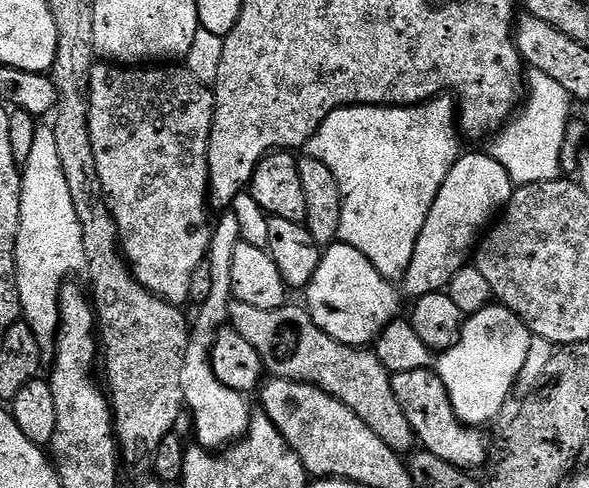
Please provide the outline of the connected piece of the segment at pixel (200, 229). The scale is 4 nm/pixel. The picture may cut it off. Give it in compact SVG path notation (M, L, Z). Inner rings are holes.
M96 62L91 68L91 77L89 78L89 138L93 144L93 158L97 160L97 178L101 182L103 192L107 195L107 205L115 219L115 225L119 231L119 246L123 250L123 258L131 266L131 273L137 278L137 282L141 282L141 286L145 286L145 290L149 290L153 294L157 294L165 302L170 304L186 305L191 299L189 294L189 282L193 278L193 270L197 270L197 266L204 264L207 258L207 251L211 245L211 229L212 225L207 224L207 212L209 213L209 193L207 191L207 155L209 154L209 134L213 126L213 114L215 113L215 94L208 85L197 82L197 78L193 78L193 74L187 71L183 66L116 66L110 62Z

